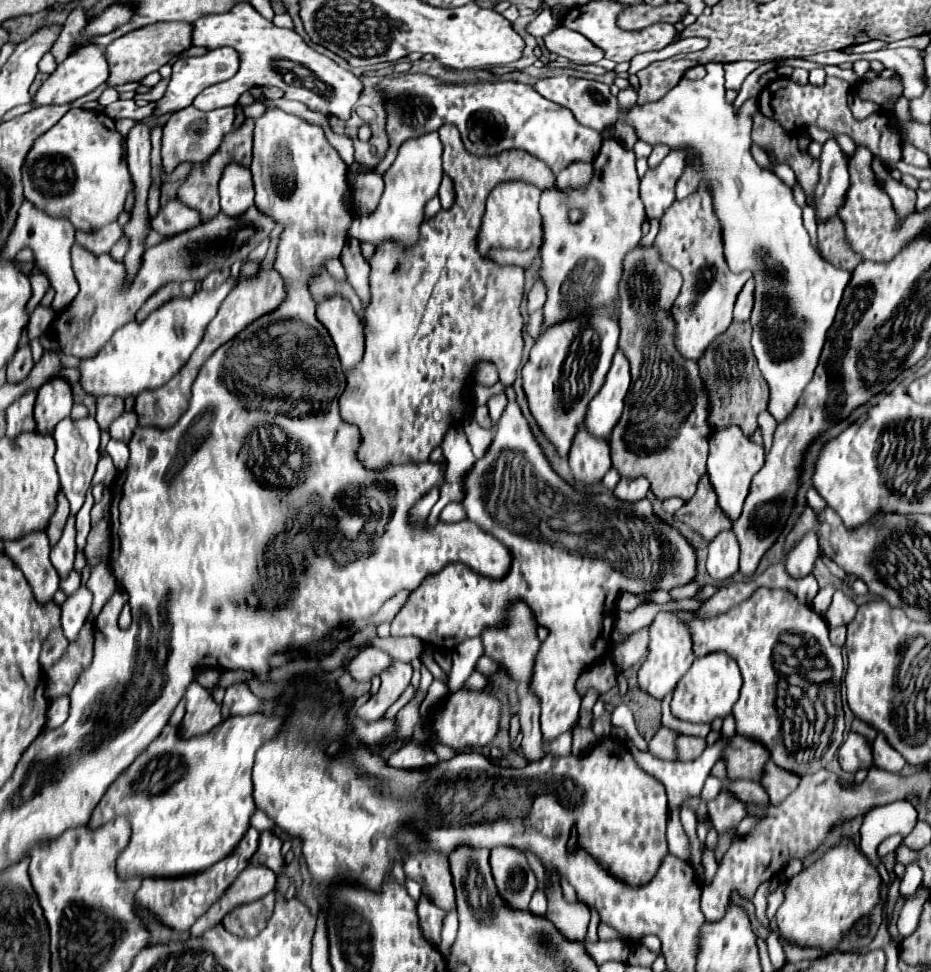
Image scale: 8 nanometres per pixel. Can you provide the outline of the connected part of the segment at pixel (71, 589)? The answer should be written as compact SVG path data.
M71 571L67 579L61 579L61 585L59 585L67 595L75 593L79 587L81 587L81 573L79 571Z

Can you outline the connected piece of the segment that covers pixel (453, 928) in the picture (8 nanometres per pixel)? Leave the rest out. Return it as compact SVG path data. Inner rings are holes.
M447 913L445 923L443 923L443 931L441 931L441 937L443 937L441 947L447 947L447 949L451 947L451 943L455 941L455 935L457 935L457 927L459 927L457 913Z

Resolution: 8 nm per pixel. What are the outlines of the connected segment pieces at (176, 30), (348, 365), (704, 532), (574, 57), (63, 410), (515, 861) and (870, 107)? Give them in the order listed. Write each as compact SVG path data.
M157 23L147 25L137 31L131 31L119 39L115 39L105 49L105 57L109 63L109 79L107 87L119 87L123 83L141 81L153 71L159 71L173 55L185 51L191 45L191 25L189 23Z
M331 297L325 299L317 305L317 319L329 329L329 335L337 347L341 365L345 371L353 369L357 363L361 363L363 353L365 353L365 323L361 321L361 317L357 313L353 313L353 307L349 301L341 299L341 297Z
M707 477L701 479L701 485L697 487L693 499L689 499L675 515L705 541L713 541L713 537L717 537L721 531L731 529L731 521L725 513L721 513L715 491Z
M559 25L555 31L551 31L543 41L551 53L557 53L573 63L581 63L581 65L599 63L605 57L603 49L593 45L581 33L565 29L563 25Z
M53 377L51 381L43 383L37 395L35 403L35 421L37 421L37 431L51 435L55 425L69 417L73 407L73 393L71 385L65 377Z
M497 847L491 849L491 869L493 877L497 881L497 889L501 889L501 895L505 901L509 901L515 909L529 907L531 895L537 889L537 879L521 853L517 849Z
M849 93L847 99L849 99L849 107L857 119L865 119L879 109L879 105L875 105L873 101L861 101L859 97L855 97L855 93Z

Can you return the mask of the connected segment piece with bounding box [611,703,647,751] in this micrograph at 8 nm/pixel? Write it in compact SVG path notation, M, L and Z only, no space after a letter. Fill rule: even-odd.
M619 703L613 711L611 711L611 723L615 727L623 727L631 739L631 743L643 751L647 751L647 741L639 735L637 727L635 727L635 721L633 721L633 715L631 715L631 709L625 705L625 703Z

